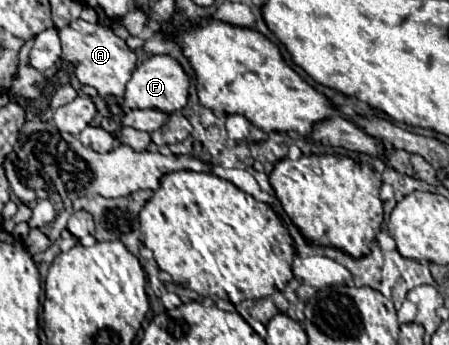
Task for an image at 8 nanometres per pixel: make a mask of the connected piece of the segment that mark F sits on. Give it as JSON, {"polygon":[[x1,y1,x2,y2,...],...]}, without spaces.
{"polygon":[[149,56,145,62,141,62,131,80,125,86,125,96,123,104,131,110,135,108,155,108,161,112,181,112,183,106,187,104,187,88,189,88,189,78,185,76,183,68,179,62,171,56]]}

